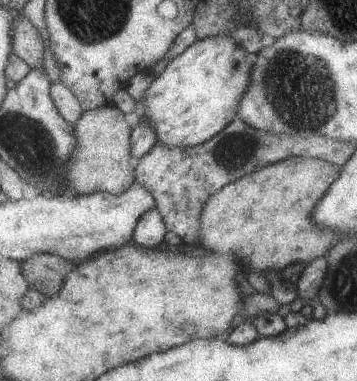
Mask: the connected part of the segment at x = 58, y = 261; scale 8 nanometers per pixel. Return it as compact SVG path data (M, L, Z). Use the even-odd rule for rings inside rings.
M38 254L24 261L24 274L32 288L46 296L56 296L64 288L66 276L78 267L79 264L60 255Z

